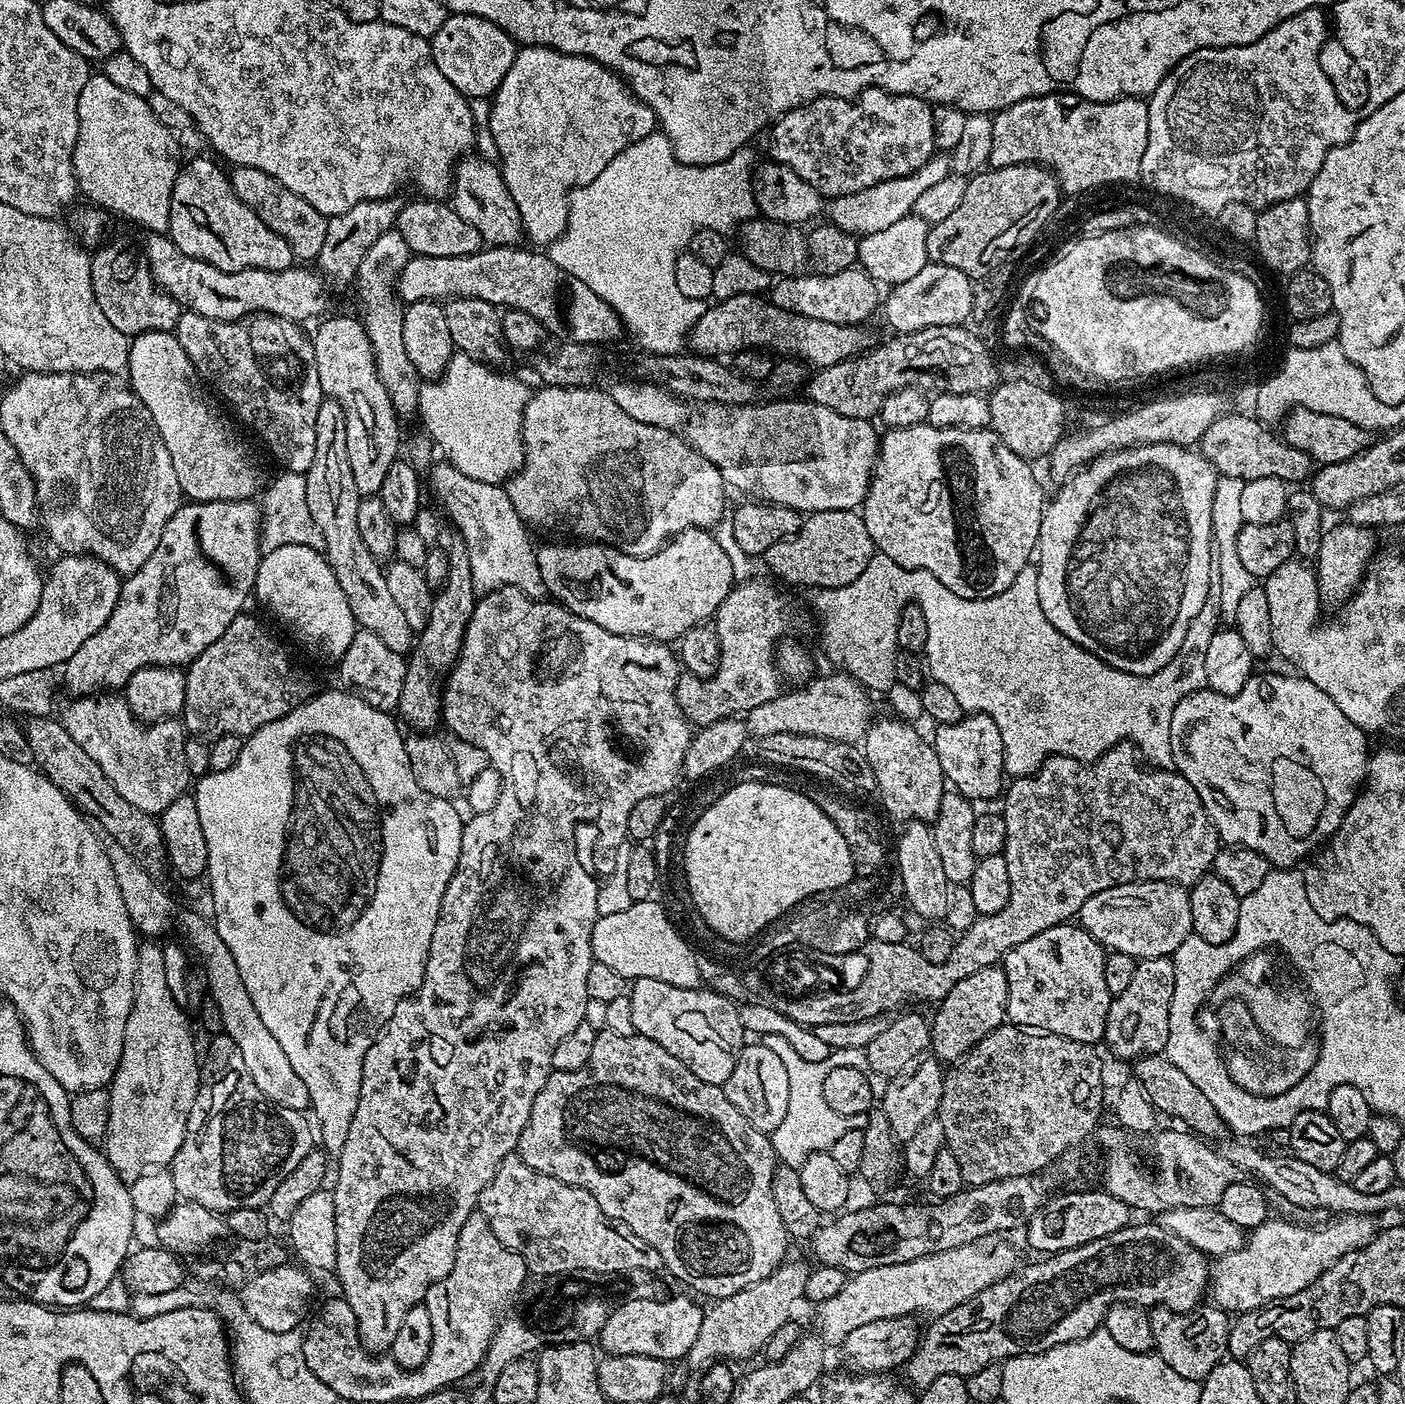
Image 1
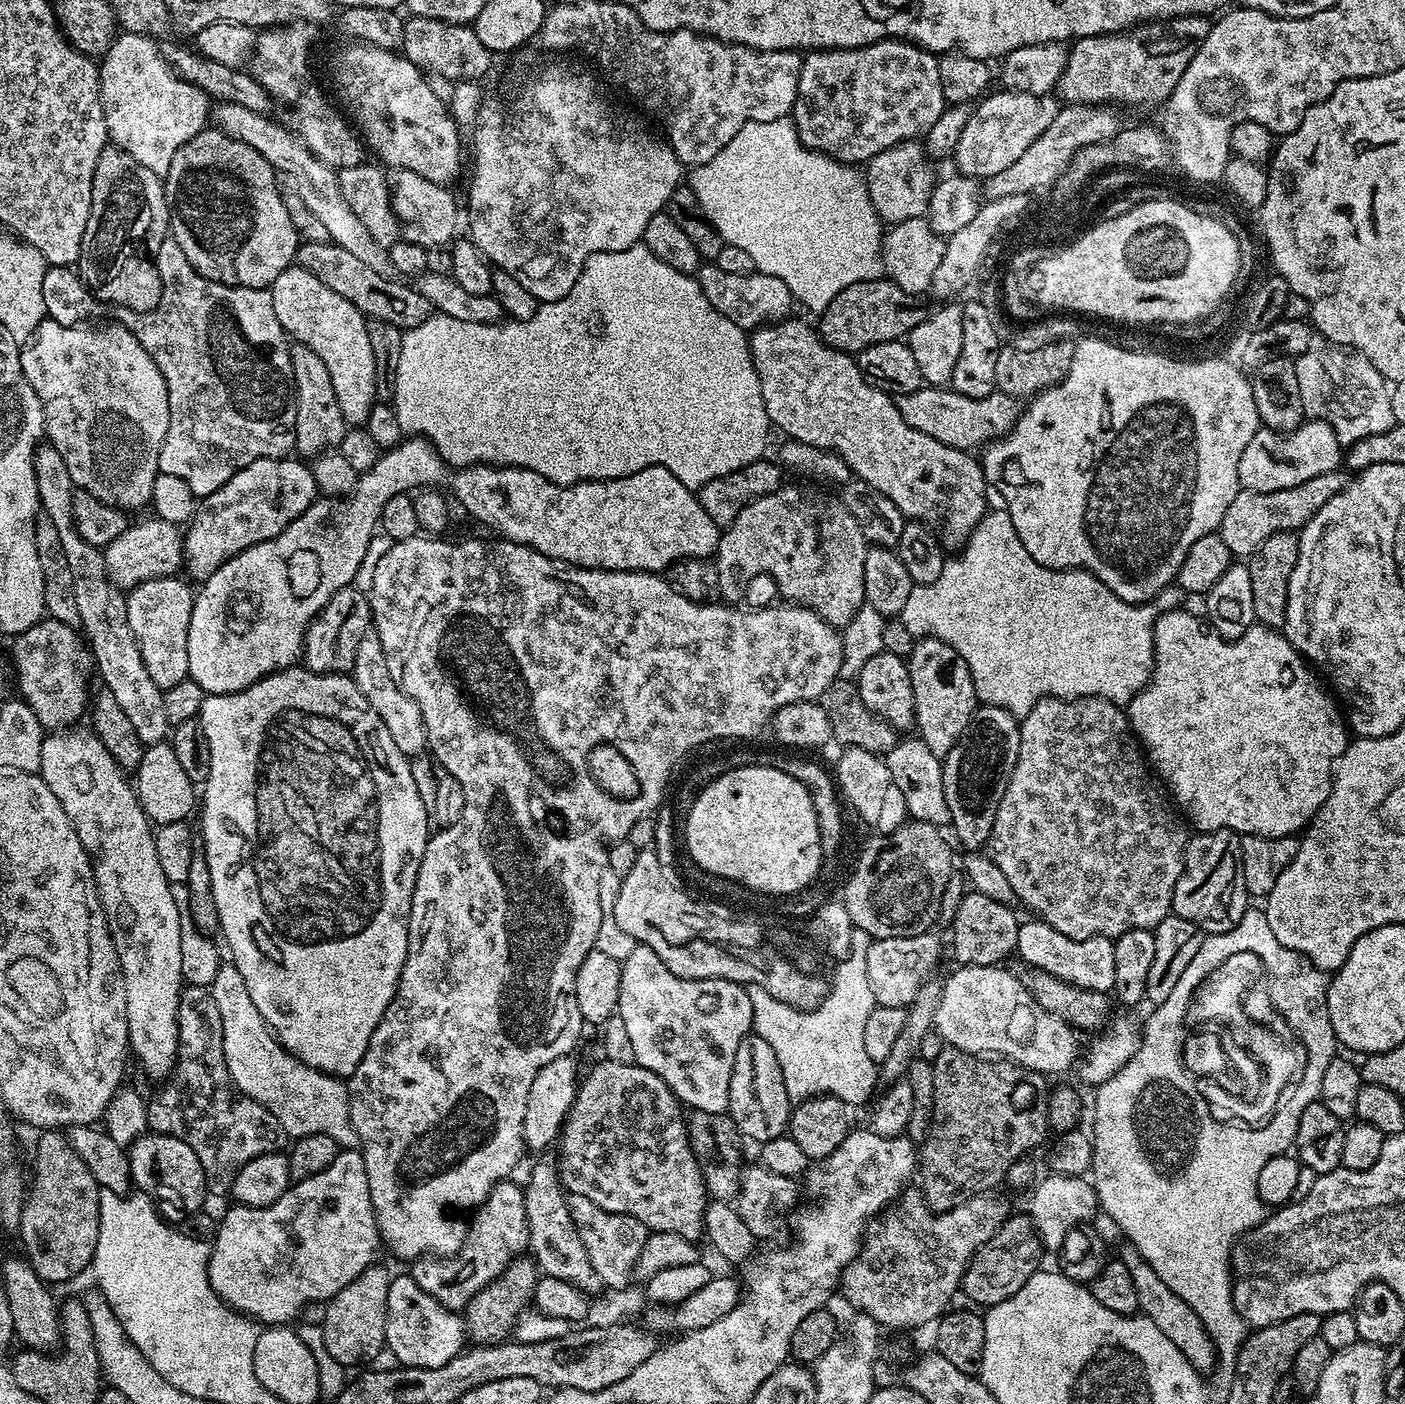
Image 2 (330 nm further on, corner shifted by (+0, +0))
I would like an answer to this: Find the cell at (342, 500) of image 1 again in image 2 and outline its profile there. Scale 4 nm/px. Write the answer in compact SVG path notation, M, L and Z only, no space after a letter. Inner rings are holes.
M293 343L292 369L294 370L294 382L296 383L296 447L295 451L304 458L315 458L322 452L335 449L342 442L346 431L342 406L338 406L338 394L334 394L334 382L330 382L330 370L326 370L326 362L314 354L304 344Z

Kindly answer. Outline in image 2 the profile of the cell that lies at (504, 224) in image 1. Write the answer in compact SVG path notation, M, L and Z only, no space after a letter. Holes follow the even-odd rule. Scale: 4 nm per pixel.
M352 42L349 45L341 50L332 76L336 79L336 92L344 99L343 107L354 121L363 143L365 140L377 156L375 159L389 169L414 170L414 174L422 174L422 178L430 178L430 182L451 185L464 160L464 152L460 149L462 128L453 118L449 105L445 101L443 104L439 94L428 85L429 77L402 54L382 50L373 44Z

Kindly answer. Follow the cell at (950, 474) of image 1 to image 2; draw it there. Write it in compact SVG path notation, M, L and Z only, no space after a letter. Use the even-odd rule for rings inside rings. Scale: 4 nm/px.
M797 318L769 322L753 331L748 341L752 365L762 386L762 402L773 429L781 428L787 439L815 448L837 452L853 477L878 490L912 522L926 525L948 550L959 550L989 511L990 485L984 478L979 459L963 448L951 448L922 430L914 430L902 418L899 403L881 388L876 388L860 373L849 353L839 352L820 339L817 329Z

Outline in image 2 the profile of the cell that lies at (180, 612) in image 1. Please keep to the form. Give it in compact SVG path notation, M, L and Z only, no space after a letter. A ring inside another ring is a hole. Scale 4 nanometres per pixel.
M292 459L250 462L250 466L238 470L230 482L199 501L196 515L188 521L182 536L183 567L186 572L188 568L196 582L207 580L214 570L218 570L218 566L242 550L282 534L282 530L286 530L286 526L290 526L290 522L299 518L317 499L318 489L311 467L299 459Z

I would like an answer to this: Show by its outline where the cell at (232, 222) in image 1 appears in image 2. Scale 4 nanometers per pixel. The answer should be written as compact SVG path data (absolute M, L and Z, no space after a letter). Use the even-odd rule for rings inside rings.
M215 126L205 128L203 132L190 138L190 142L186 142L177 150L174 154L174 162L170 162L167 176L163 177L164 194L168 198L170 209L170 236L171 239L178 242L178 246L182 246L182 254L186 254L190 266L194 266L198 275L219 284L230 284L241 288L268 288L274 282L274 278L278 278L278 274L282 274L282 270L293 267L296 250L302 241L296 232L294 222L290 222L290 210L286 210L284 196L276 189L276 180L278 181L276 169L270 162L266 162L266 158L262 158L262 154L258 154L258 150L250 150L250 146L246 146L246 142L242 142L238 138L230 138Z

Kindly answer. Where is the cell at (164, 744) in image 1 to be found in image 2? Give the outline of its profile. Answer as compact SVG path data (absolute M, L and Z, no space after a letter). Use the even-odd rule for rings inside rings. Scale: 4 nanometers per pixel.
M45 618L39 624L35 624L30 630L20 633L11 641L12 654L11 663L14 665L14 672L20 675L19 695L28 704L30 710L37 715L38 722L45 730L56 730L61 726L72 726L80 719L85 719L90 708L90 691L88 692L88 671L91 673L94 668L94 661L82 639L81 633L75 628L64 625L60 621Z

